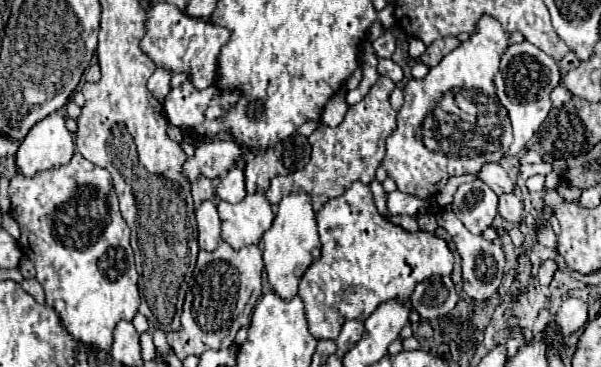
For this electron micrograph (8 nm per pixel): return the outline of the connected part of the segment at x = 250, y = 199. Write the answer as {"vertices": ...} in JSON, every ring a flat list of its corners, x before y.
{"vertices":[[263,192,247,194,237,204,221,200,217,210,221,218,221,236,235,250,247,244,259,244,263,232,269,230,275,216,273,206]]}

